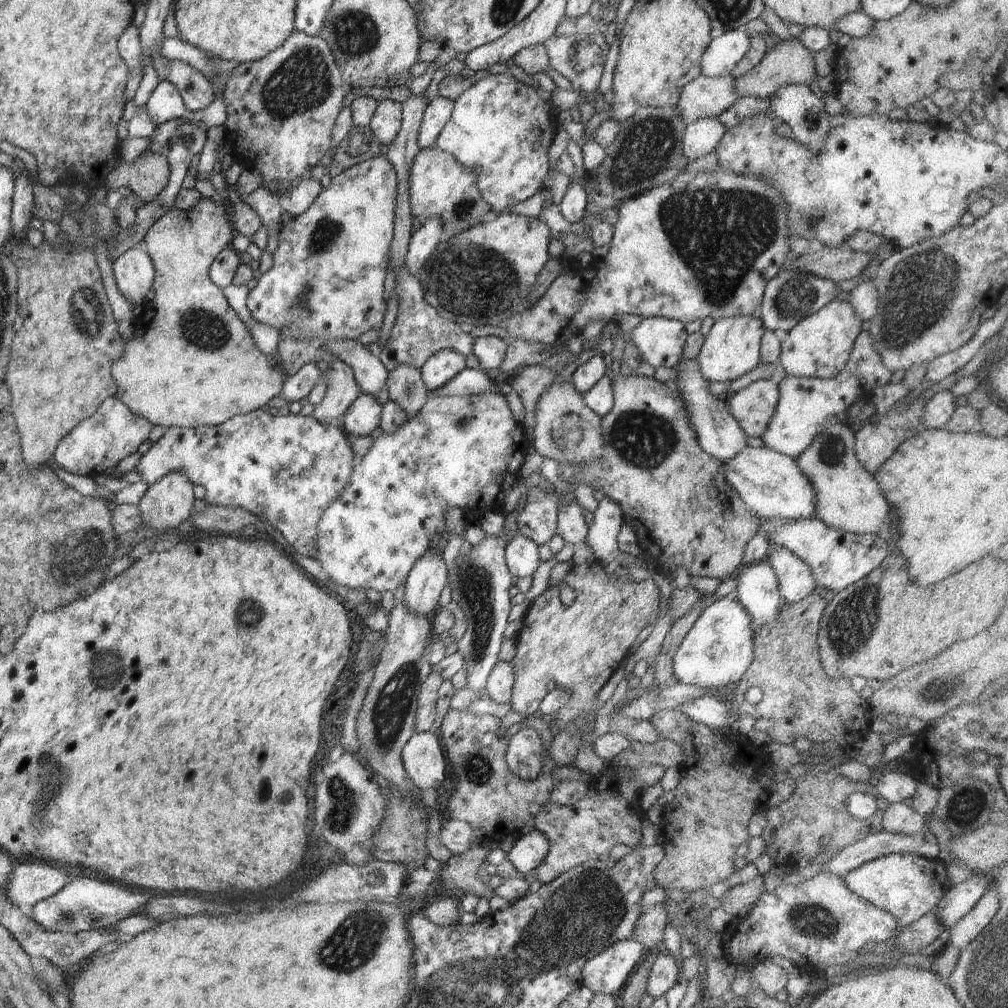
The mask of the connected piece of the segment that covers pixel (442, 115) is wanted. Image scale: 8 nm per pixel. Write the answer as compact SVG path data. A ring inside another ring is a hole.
M440 96L429 102L423 114L418 135L418 146L421 150L436 146L437 136L451 119L454 107L455 101L448 97Z

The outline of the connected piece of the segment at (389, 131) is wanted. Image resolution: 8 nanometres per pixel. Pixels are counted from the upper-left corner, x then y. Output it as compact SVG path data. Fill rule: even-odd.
M391 99L380 101L374 114L372 115L369 127L375 134L375 137L379 140L379 143L384 146L386 150L387 146L391 143L393 138L396 138L398 131L401 129L401 122L403 119L403 104Z

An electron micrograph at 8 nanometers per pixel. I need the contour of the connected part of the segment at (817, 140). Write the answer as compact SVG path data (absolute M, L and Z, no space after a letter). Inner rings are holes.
M784 85L780 87L770 99L770 110L782 121L786 122L792 132L794 139L816 152L825 141L828 131L831 129L828 121L829 112L819 94L810 91L806 85Z

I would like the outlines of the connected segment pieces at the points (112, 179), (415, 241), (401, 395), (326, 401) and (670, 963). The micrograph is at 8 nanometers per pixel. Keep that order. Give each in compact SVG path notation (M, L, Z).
M143 152L131 164L120 164L106 173L106 187L128 186L140 205L149 203L165 189L169 183L171 170L168 159L162 153Z
M435 216L423 222L413 233L405 260L413 275L420 272L422 265L435 252L436 246L444 237L444 232L441 218Z
M401 364L389 373L385 388L389 392L389 400L395 402L396 405L402 408L408 418L416 416L421 412L421 408L428 402L431 397L430 391L426 388L418 369Z
M334 360L324 372L325 395L315 406L312 416L323 425L340 425L345 412L358 398L360 386L355 381L352 367L341 360Z
M658 951L652 962L647 980L647 994L654 999L664 997L664 994L678 981L679 962L675 961L668 951Z

